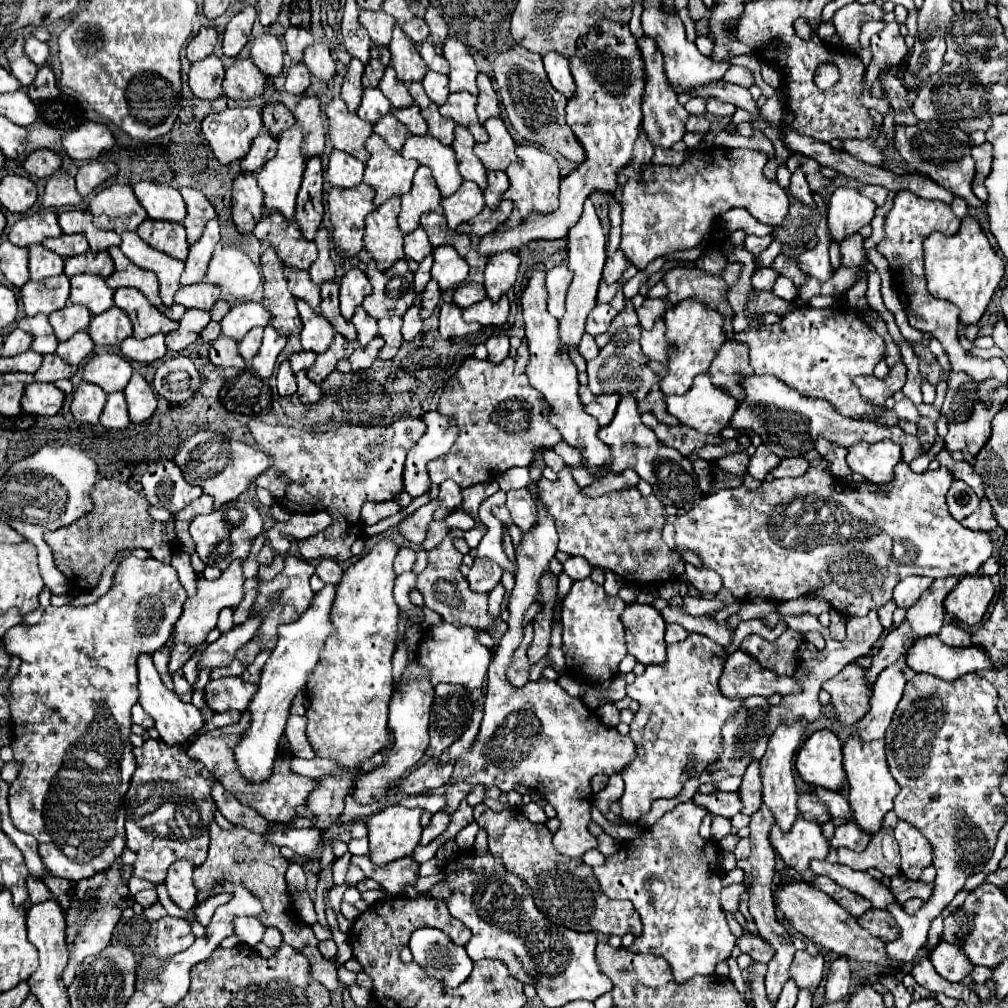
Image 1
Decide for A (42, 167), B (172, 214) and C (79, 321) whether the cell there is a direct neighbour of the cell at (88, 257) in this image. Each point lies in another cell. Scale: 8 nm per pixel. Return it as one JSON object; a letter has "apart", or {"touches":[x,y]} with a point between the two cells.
{"A":"apart","B":"apart","C":"apart"}

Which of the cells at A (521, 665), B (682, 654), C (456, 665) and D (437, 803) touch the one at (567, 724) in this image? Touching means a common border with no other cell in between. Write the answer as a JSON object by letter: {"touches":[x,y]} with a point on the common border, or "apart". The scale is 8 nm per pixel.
{"A":{"touches":[511,662]},"B":{"touches":[634,752]},"C":{"touches":[489,664]},"D":{"touches":[446,802]}}

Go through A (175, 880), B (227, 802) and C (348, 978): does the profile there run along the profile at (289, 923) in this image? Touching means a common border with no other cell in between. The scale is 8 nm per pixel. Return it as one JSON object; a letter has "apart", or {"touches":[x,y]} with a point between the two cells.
{"A":{"touches":[194,879]},"B":{"touches":[248,829]},"C":{"touches":[335,969]}}

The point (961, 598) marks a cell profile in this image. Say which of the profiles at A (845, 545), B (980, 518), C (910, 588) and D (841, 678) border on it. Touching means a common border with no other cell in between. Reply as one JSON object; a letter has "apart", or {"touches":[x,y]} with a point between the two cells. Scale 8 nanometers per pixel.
{"A":{"touches":[968,573]},"B":"apart","C":"apart","D":"apart"}

